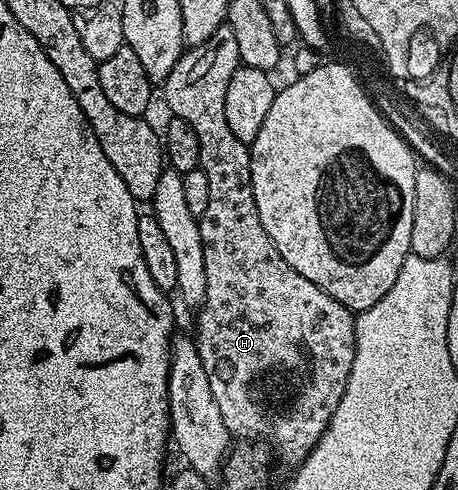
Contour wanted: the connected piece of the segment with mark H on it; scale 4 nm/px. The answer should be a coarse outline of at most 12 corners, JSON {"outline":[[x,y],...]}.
{"outline":[[224,24],[162,82],[201,144],[193,334],[232,439],[311,454],[356,315],[277,252]]}

